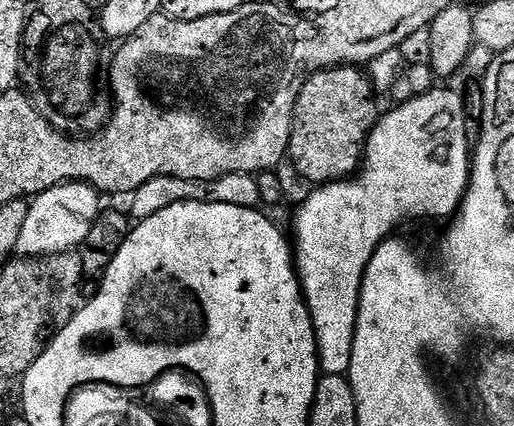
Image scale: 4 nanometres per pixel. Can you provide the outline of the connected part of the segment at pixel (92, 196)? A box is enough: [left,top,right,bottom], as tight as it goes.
[16,181,103,257]

